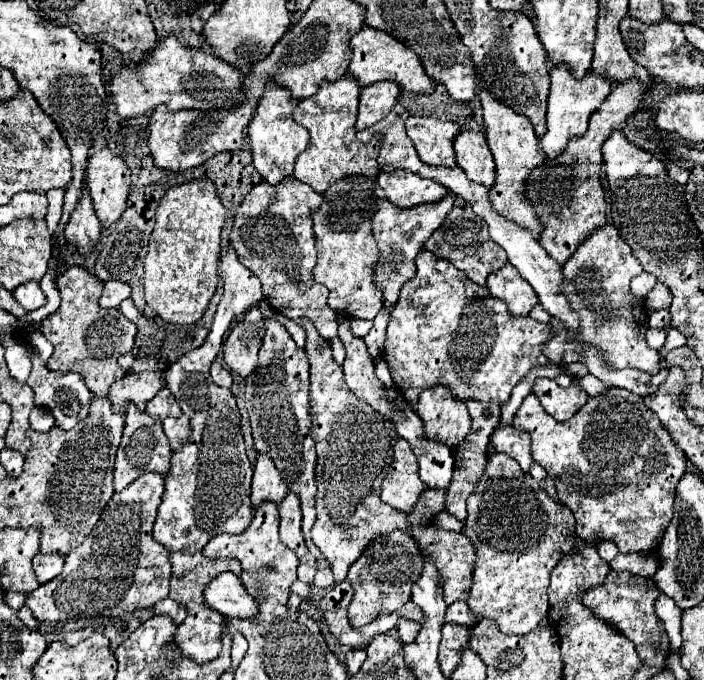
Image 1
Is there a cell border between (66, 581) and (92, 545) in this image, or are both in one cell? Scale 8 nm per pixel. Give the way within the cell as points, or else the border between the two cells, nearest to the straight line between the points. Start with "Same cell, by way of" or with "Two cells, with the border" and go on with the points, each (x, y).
Same cell, by way of (89, 570)

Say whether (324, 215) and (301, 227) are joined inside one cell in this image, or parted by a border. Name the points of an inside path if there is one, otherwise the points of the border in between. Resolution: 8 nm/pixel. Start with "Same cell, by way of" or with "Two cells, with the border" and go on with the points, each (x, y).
Two cells, with the border (322, 193), (323, 202), (321, 202), (321, 205), (316, 210), (310, 213), (311, 220), (313, 221), (312, 229), (315, 235), (317, 251), (315, 265)

